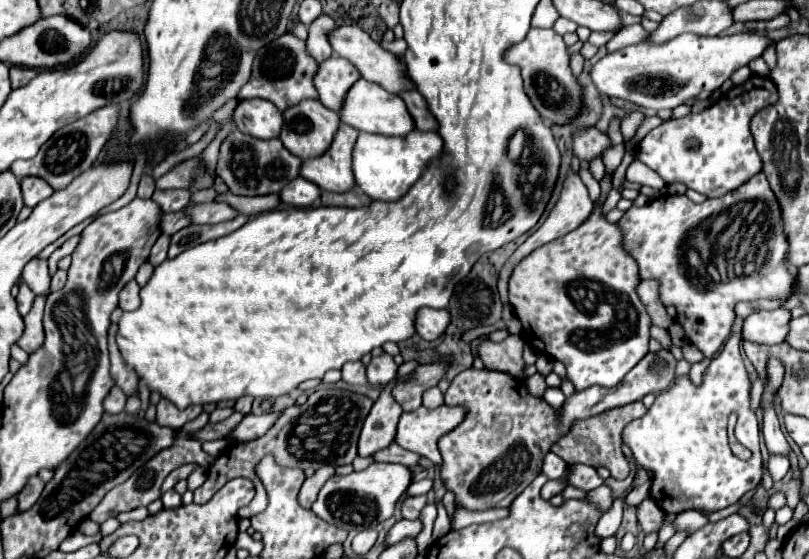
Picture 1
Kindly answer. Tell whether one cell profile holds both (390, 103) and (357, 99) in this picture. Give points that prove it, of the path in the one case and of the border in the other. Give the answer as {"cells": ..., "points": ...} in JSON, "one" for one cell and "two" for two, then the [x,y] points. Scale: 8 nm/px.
{"cells":"one","points":[[375,102]]}

